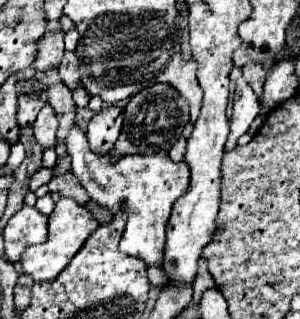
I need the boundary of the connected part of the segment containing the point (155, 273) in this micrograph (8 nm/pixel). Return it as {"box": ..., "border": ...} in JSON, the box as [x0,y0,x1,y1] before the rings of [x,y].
{"box":[147,267,169,287],"border":[[[149,267],[147,273],[149,273],[151,285],[155,285],[155,287],[165,287],[169,283],[169,277],[163,273],[161,267]]]}

